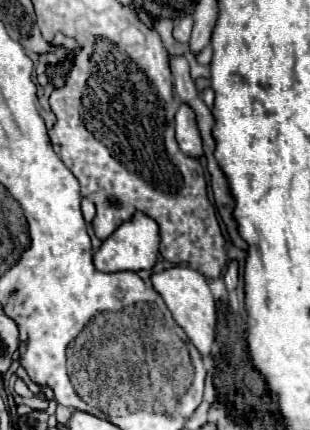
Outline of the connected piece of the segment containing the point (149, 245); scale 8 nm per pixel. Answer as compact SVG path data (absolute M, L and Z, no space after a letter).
M135 212L127 222L123 222L93 254L93 262L101 272L121 272L121 270L149 270L157 262L159 250L159 224L145 212Z

